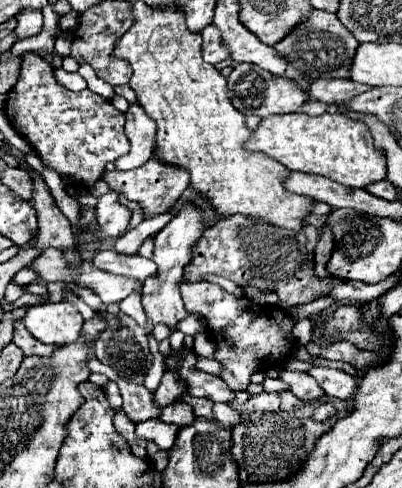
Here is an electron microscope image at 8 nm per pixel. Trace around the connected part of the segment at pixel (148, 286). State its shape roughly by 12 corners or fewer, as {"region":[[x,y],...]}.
{"region":[[185,208],[155,236],[157,276],[143,308],[173,332],[187,316],[183,268],[203,234],[201,210]]}

